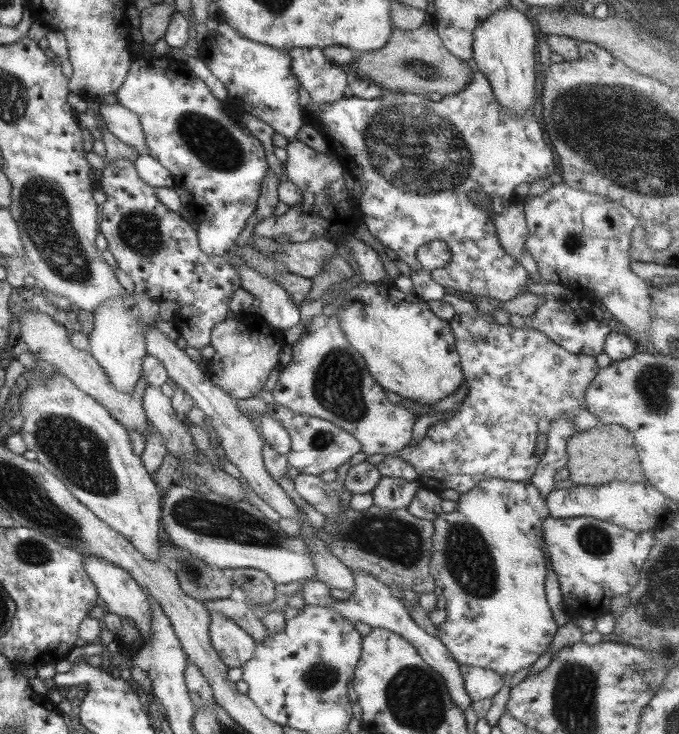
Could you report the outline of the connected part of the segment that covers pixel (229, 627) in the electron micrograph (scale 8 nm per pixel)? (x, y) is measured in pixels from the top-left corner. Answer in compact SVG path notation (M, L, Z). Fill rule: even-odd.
M208 612L208 637L219 660L229 668L239 668L254 653L256 642L223 614Z

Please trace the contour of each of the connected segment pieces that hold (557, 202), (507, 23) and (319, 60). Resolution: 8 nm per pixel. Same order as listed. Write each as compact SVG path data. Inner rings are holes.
M565 183L551 185L541 196L527 197L523 203L524 218L528 230L524 250L533 258L542 280L560 284L565 288L579 288L602 305L605 314L613 316L624 328L637 334L642 347L647 344L646 332L651 324L650 294L644 280L635 276L628 267L630 256L630 234L637 220L620 201L613 201L603 194L588 193L567 186Z
M511 6L493 13L477 28L472 37L472 59L477 71L487 79L497 104L512 116L531 113L535 104L535 36L537 28L530 15L523 15Z
M322 48L288 49L293 76L309 93L308 109L314 110L323 103L333 102L347 93L348 75L325 60Z

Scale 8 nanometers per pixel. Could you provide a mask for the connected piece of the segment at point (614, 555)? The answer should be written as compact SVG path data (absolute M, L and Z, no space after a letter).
M547 516L543 519L541 533L553 572L557 575L562 603L573 615L591 619L610 613L609 600L613 596L627 596L635 588L655 539L651 532L629 530L593 517L560 519Z

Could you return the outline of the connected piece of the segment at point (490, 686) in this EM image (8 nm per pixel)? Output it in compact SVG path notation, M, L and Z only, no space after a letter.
M458 665L465 694L473 701L493 697L503 688L504 676L489 669Z

